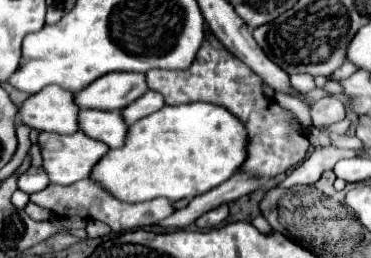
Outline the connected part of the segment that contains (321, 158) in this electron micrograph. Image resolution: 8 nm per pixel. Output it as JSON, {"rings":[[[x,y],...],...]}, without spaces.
{"rings":[[[327,146],[327,148],[315,148],[313,154],[301,162],[279,186],[281,188],[291,188],[297,184],[315,184],[319,180],[319,176],[325,170],[331,170],[341,158],[349,158],[355,156],[355,150],[341,150],[335,146]]]}

